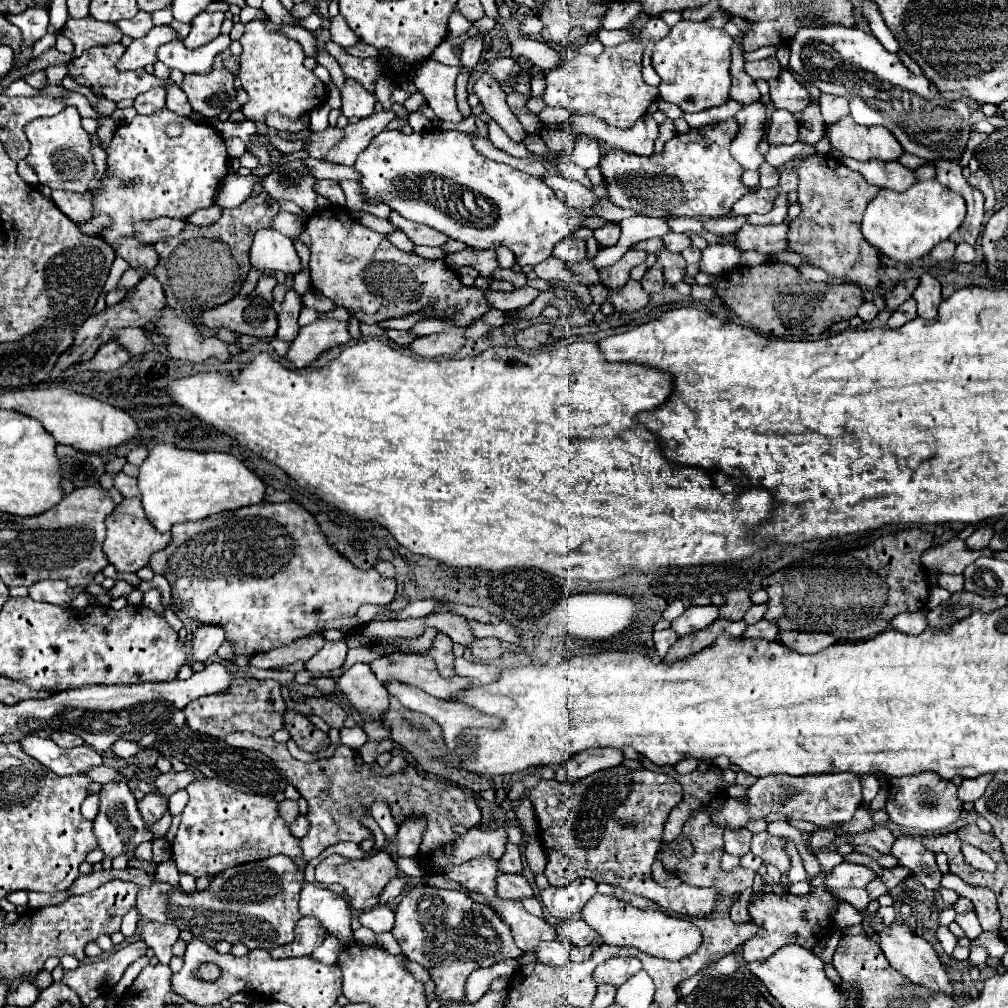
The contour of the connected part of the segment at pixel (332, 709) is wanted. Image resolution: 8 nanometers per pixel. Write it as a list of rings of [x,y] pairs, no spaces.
[[[303,698],[303,704],[307,704],[311,708],[313,716],[321,718],[329,728],[337,728],[337,730],[343,728],[347,714],[337,702],[329,700],[329,698]]]

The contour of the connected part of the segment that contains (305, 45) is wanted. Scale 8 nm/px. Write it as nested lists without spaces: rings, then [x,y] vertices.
[[[263,20],[263,24],[271,32],[279,32],[279,34],[283,34],[287,38],[297,40],[301,44],[301,48],[303,48],[303,52],[305,52],[307,58],[317,58],[317,40],[315,40],[315,36],[309,30],[299,28],[299,26],[289,26],[289,24],[279,26],[279,24],[271,22],[271,20]]]

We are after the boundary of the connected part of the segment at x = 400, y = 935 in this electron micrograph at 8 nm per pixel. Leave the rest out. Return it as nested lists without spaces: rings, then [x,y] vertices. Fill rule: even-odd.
[[[431,886],[411,888],[395,908],[395,926],[393,926],[391,934],[395,936],[395,940],[399,942],[401,950],[405,952],[405,956],[409,960],[425,966],[431,972],[431,980],[437,984],[435,994],[445,1002],[457,1002],[457,1004],[465,1002],[465,980],[469,978],[469,974],[473,970],[489,968],[489,966],[493,966],[501,960],[509,960],[509,958],[517,960],[523,954],[523,950],[515,946],[509,926],[499,920],[499,916],[493,912],[493,908],[489,908],[487,904],[477,904],[473,898],[469,898],[461,890],[443,890],[443,888],[431,888]],[[427,928],[431,928],[433,932],[429,934]]]

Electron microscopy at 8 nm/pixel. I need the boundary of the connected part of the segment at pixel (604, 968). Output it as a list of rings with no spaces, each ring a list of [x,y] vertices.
[[[609,958],[607,962],[595,968],[593,980],[597,984],[621,986],[639,970],[641,970],[641,962],[637,958]]]

